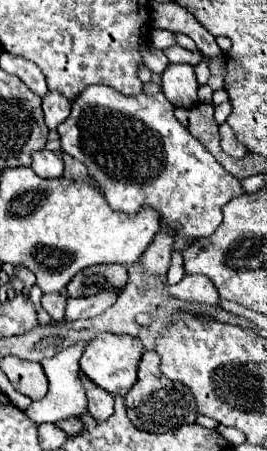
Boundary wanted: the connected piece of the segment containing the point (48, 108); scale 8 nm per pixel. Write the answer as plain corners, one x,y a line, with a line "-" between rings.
47,92
43,98
43,114
49,130
55,130
69,116
71,102
59,92

